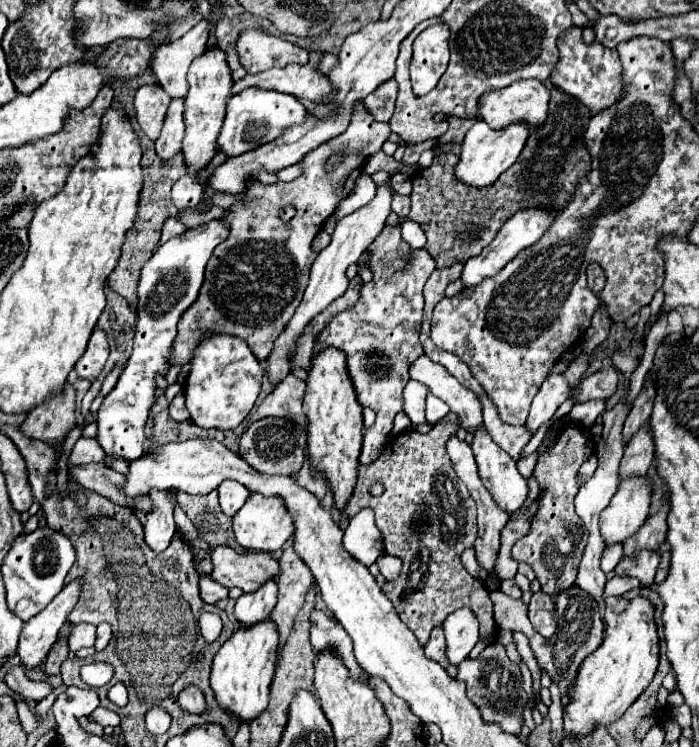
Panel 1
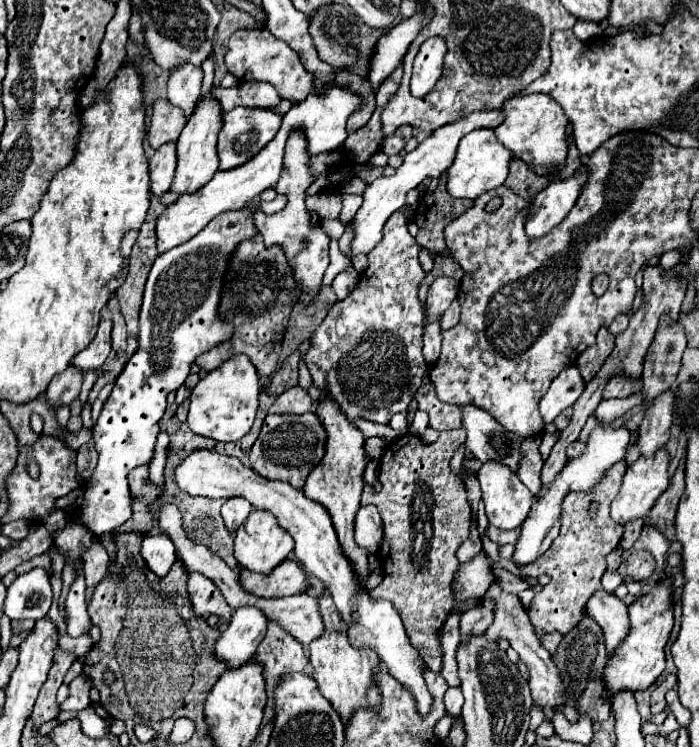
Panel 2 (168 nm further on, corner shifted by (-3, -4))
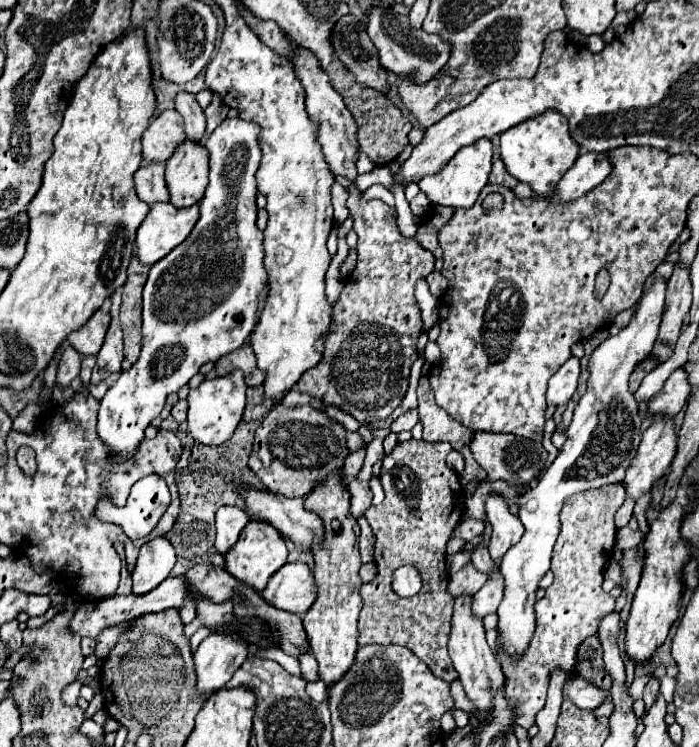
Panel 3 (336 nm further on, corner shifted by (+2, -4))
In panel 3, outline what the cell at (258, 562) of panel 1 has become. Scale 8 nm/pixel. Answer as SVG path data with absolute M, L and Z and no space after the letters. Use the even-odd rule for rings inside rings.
M285 563L279 571L275 571L263 591L257 591L269 605L303 615L311 601L315 601L313 573L305 563Z

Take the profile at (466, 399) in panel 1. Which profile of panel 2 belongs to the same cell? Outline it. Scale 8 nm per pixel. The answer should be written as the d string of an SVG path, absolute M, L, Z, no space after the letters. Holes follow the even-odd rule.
M464 405L462 415L464 429L468 433L466 449L470 449L480 463L498 461L516 473L524 455L524 437L504 431L504 427L500 427L500 423L496 423L492 415L474 405Z

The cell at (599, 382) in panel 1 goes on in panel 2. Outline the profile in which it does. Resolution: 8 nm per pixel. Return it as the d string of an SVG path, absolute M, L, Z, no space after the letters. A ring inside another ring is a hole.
M614 377L608 381L606 389L604 389L604 399L612 399L612 397L628 397L632 393L638 393L642 389L640 381L632 381L632 379L624 379L624 377Z

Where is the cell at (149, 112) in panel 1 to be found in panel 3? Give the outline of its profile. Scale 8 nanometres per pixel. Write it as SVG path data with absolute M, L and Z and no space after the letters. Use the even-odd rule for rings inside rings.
M165 109L149 123L141 137L143 161L167 161L173 155L173 147L183 139L183 117L175 109Z

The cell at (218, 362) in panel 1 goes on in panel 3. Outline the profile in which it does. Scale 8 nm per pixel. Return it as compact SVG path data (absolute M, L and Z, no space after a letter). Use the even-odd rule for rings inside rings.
M233 369L231 375L225 375L225 377L205 379L197 389L191 389L187 397L187 403L189 403L187 425L193 439L203 445L221 445L227 439L231 439L239 421L243 419L245 391L247 391L247 383L241 369Z

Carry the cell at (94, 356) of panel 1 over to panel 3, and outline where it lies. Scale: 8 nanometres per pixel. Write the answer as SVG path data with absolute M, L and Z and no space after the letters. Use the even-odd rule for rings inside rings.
M97 311L89 321L87 325L83 325L79 331L73 331L73 335L69 337L69 343L75 347L75 351L83 357L89 357L89 355L97 355L101 345L103 345L103 339L105 339L105 331L109 327L109 313L103 313L103 311Z

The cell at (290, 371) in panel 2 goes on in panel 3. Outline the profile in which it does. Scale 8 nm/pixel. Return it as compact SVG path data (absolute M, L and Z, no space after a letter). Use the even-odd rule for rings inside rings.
M263 385L257 387L249 387L247 389L247 407L245 407L245 421L253 421L253 419L261 419L265 417L265 413L275 405L275 399L265 397L263 393Z

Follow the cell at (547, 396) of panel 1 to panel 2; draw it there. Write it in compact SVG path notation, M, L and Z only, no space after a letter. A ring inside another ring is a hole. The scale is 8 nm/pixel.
M576 365L566 367L550 385L540 401L540 415L544 423L552 423L566 407L572 407L584 391L584 381Z

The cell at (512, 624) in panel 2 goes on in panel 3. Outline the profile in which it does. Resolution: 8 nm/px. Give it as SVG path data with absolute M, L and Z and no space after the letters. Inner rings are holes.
M569 677L563 683L563 697L569 699L571 703L575 703L577 707L591 711L591 709L595 709L597 705L601 705L607 699L607 693L595 689L595 685L587 683L585 679Z

